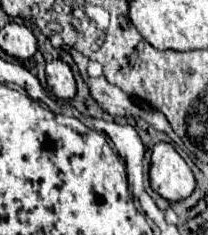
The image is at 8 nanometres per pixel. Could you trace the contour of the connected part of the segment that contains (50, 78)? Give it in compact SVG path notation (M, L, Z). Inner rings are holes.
M63 60L47 62L45 74L47 74L47 86L57 98L69 100L75 96L75 78L67 62Z

